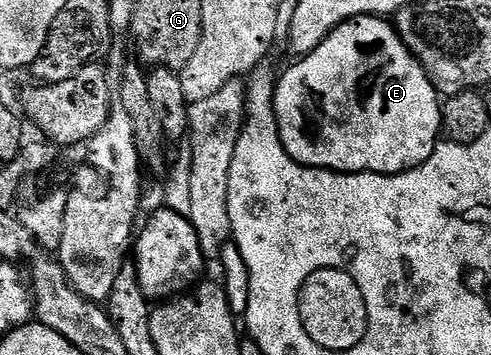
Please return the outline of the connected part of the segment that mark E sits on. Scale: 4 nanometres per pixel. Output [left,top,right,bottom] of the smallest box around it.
[275,16,443,174]

